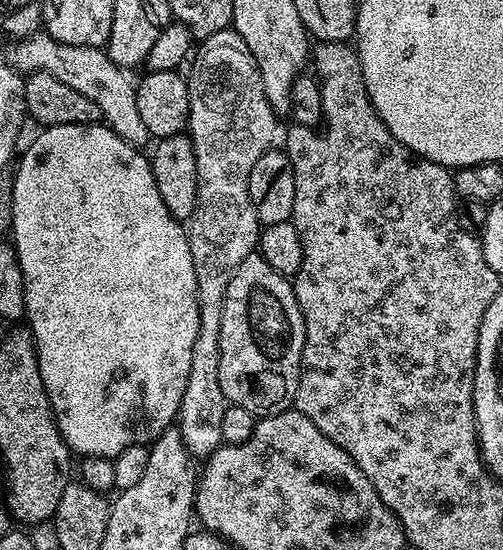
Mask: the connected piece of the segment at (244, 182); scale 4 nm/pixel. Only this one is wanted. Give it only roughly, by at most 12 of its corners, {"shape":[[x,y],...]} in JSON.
{"shape":[[234,28],[186,74],[199,326],[177,428],[221,444],[221,311],[261,226],[249,171],[277,115]]}

